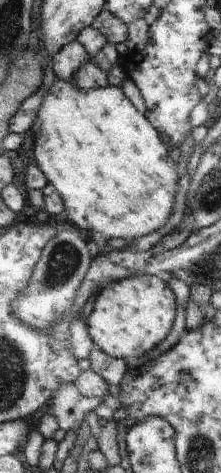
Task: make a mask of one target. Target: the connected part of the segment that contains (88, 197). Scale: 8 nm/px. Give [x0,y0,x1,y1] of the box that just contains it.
[29,78,182,240]

